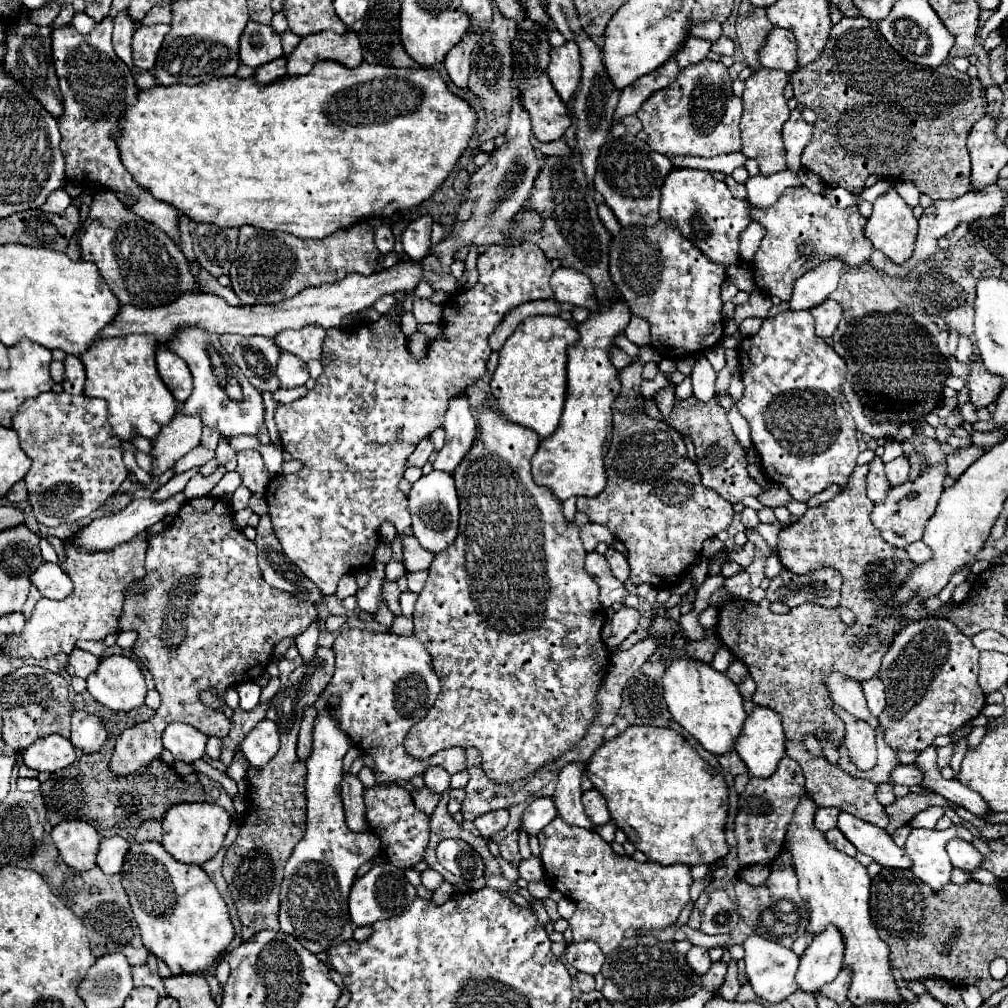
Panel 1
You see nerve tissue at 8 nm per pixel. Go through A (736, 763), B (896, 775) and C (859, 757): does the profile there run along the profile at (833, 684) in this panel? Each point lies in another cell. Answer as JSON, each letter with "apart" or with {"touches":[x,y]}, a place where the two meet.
{"A":"apart","B":"apart","C":{"touches":[853,715]}}

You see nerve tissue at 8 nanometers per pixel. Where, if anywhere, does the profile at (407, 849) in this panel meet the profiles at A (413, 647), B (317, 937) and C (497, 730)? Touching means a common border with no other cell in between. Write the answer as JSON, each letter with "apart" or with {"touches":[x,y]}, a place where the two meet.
{"A":{"touches":[386,782]},"B":{"touches":[378,839]},"C":"apart"}

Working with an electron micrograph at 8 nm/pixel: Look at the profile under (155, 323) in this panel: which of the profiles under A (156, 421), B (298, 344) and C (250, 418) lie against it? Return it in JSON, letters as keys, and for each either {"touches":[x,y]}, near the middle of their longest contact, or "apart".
{"A":{"touches":[133,333]},"B":{"touches":[300,328]},"C":{"touches":[191,326]}}

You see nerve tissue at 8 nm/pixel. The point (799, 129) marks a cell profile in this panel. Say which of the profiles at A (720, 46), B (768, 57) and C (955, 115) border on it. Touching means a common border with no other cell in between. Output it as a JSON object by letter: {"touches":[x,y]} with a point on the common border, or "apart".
{"A":"apart","B":"apart","C":{"touches":[806,145]}}

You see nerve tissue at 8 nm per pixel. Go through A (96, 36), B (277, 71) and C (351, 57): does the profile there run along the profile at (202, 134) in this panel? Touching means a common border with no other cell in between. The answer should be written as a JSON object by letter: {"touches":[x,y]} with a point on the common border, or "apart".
{"A":{"touches":[126,168]},"B":{"touches":[270,82]},"C":{"touches":[321,61]}}

